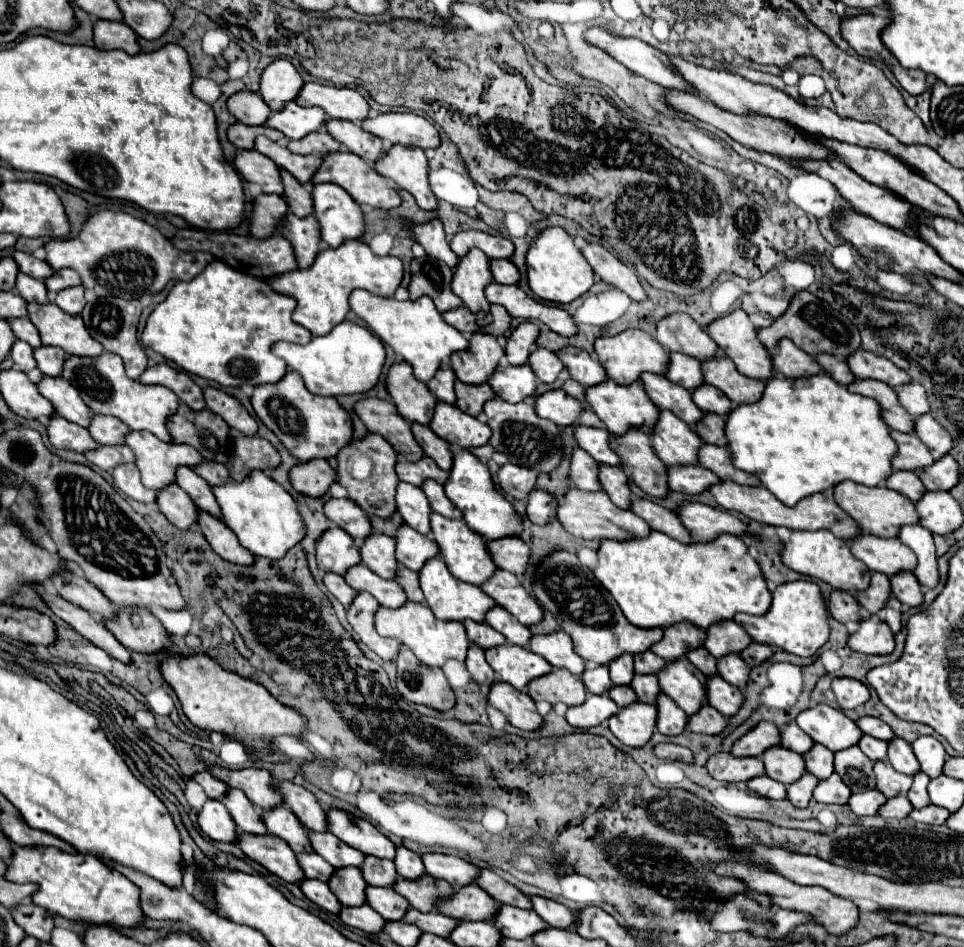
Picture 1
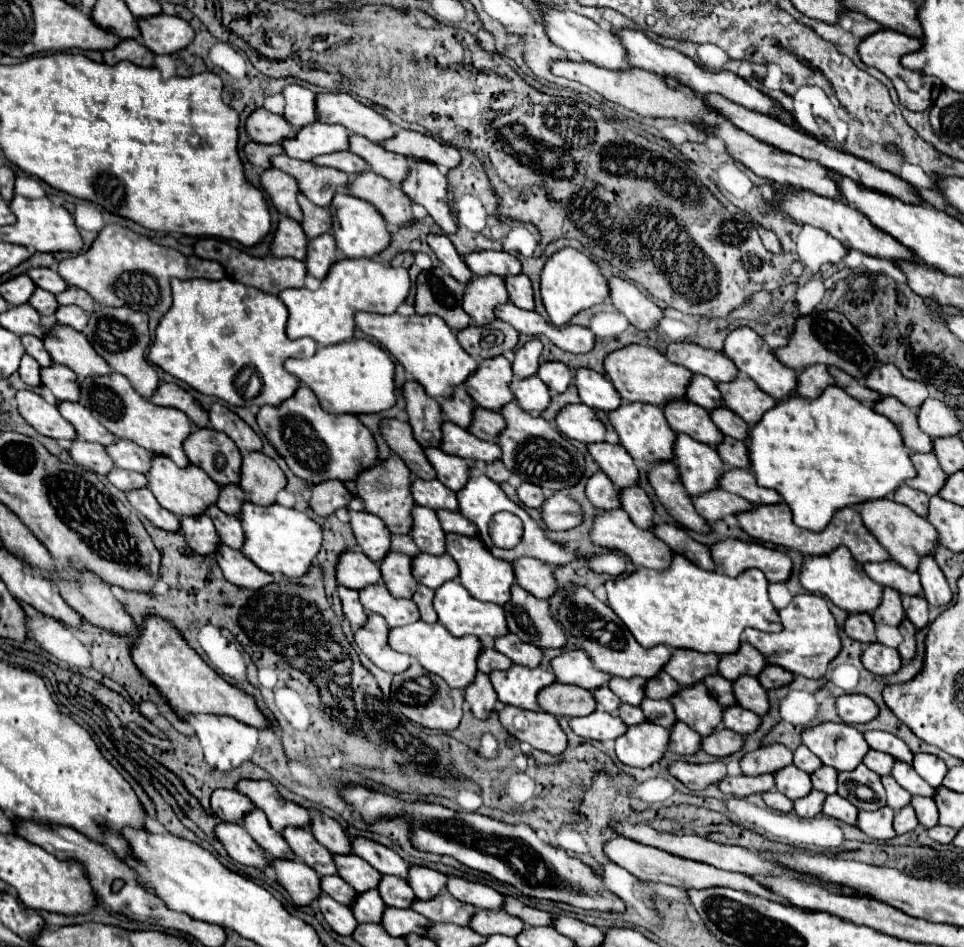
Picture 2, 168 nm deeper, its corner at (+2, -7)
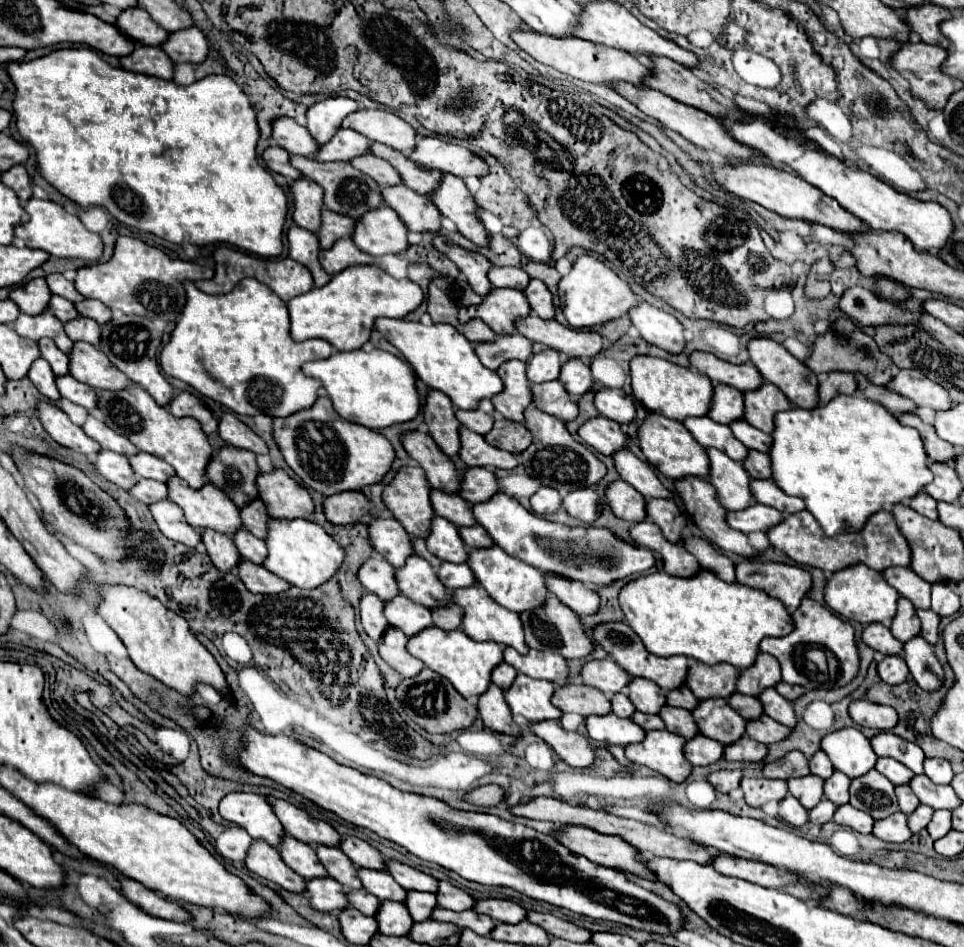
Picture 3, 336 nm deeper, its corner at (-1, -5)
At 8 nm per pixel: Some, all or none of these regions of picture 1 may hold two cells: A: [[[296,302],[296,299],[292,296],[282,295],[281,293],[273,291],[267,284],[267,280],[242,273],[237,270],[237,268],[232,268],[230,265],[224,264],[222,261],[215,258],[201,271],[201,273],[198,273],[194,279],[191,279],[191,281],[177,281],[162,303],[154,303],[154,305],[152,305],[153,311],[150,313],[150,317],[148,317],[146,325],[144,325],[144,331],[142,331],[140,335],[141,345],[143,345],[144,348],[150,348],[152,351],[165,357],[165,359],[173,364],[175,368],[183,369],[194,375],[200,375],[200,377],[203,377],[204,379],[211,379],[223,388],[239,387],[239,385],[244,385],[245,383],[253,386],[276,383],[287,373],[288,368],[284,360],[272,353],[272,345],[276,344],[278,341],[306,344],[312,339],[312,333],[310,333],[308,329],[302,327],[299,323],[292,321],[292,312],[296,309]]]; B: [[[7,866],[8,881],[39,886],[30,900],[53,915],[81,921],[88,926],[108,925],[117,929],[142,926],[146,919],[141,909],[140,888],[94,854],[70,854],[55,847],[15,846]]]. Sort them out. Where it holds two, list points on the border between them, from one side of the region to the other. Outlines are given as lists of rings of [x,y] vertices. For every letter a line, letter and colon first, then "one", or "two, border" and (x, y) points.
A: one
B: one

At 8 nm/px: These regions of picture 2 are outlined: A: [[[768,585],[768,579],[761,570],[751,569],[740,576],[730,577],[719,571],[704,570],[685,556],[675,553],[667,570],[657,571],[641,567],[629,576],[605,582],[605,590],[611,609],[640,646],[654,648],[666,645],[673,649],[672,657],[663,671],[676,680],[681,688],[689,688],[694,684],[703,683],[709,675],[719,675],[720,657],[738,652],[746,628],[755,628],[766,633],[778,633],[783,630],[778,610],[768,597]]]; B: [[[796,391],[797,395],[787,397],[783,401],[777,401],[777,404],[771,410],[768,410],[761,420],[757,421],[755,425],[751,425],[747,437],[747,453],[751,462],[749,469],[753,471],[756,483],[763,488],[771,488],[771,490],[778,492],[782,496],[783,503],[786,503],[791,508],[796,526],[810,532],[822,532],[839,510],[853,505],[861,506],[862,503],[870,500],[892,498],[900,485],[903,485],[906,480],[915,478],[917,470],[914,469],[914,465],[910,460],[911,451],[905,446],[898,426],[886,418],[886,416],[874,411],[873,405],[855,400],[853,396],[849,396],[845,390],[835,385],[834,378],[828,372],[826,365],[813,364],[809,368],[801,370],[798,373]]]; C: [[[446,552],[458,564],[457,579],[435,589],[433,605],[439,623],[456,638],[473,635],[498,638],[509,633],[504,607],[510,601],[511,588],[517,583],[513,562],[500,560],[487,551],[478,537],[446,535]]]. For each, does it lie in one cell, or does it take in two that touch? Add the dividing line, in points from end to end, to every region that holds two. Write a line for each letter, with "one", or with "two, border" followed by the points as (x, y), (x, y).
A: two, border (673, 649), (682, 648), (703, 653), (710, 652), (719, 657)
B: two, border (834, 385), (828, 385), (813, 398), (796, 395)
C: two, border (457, 578), (458, 582), (475, 599), (491, 601), (503, 607)

